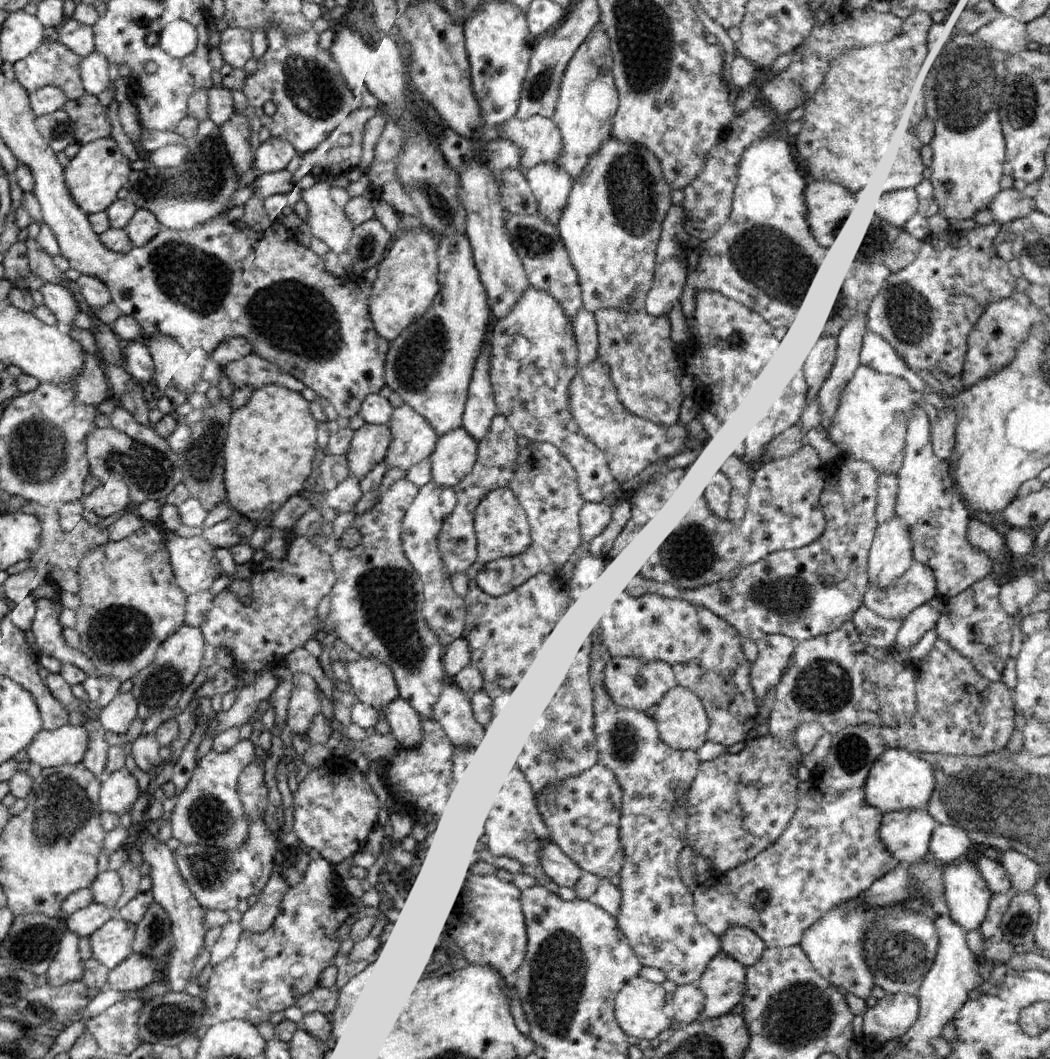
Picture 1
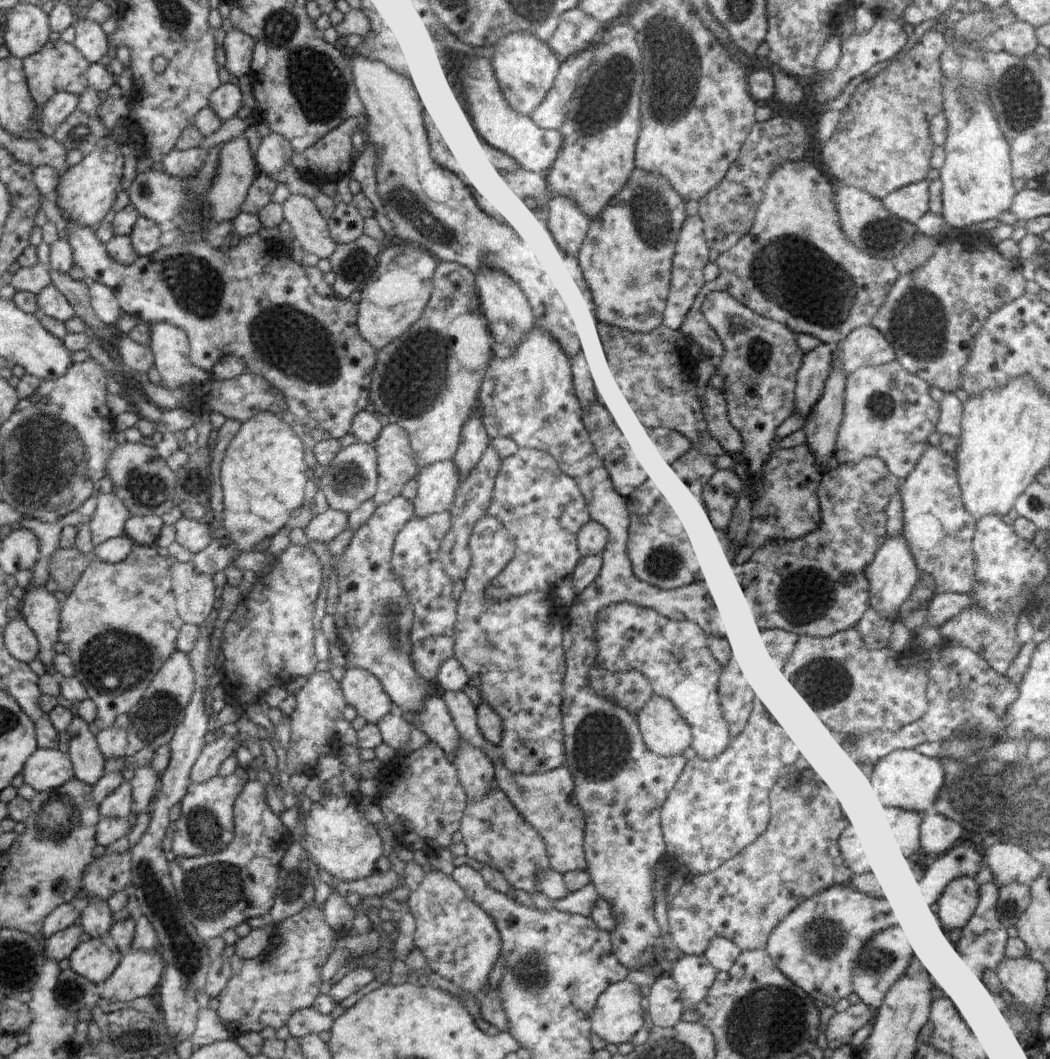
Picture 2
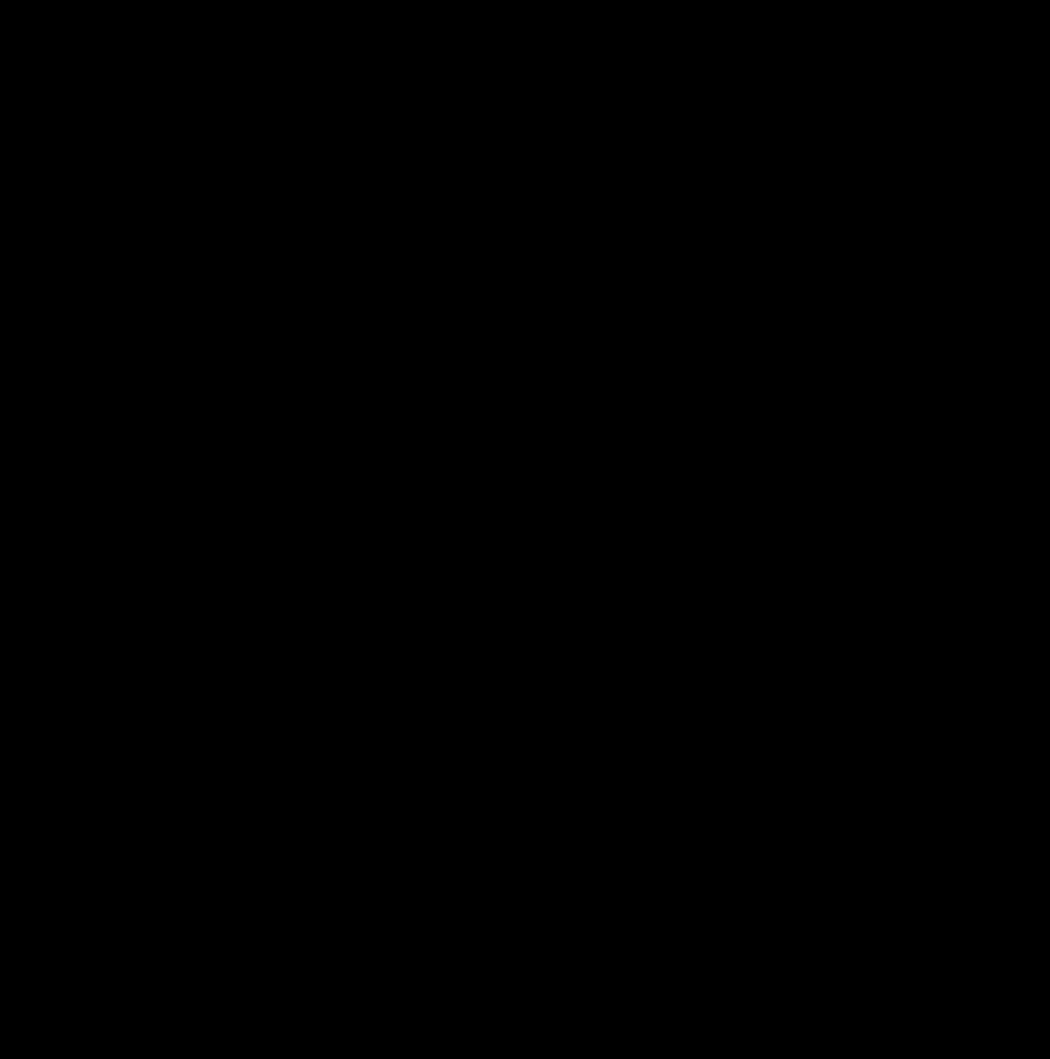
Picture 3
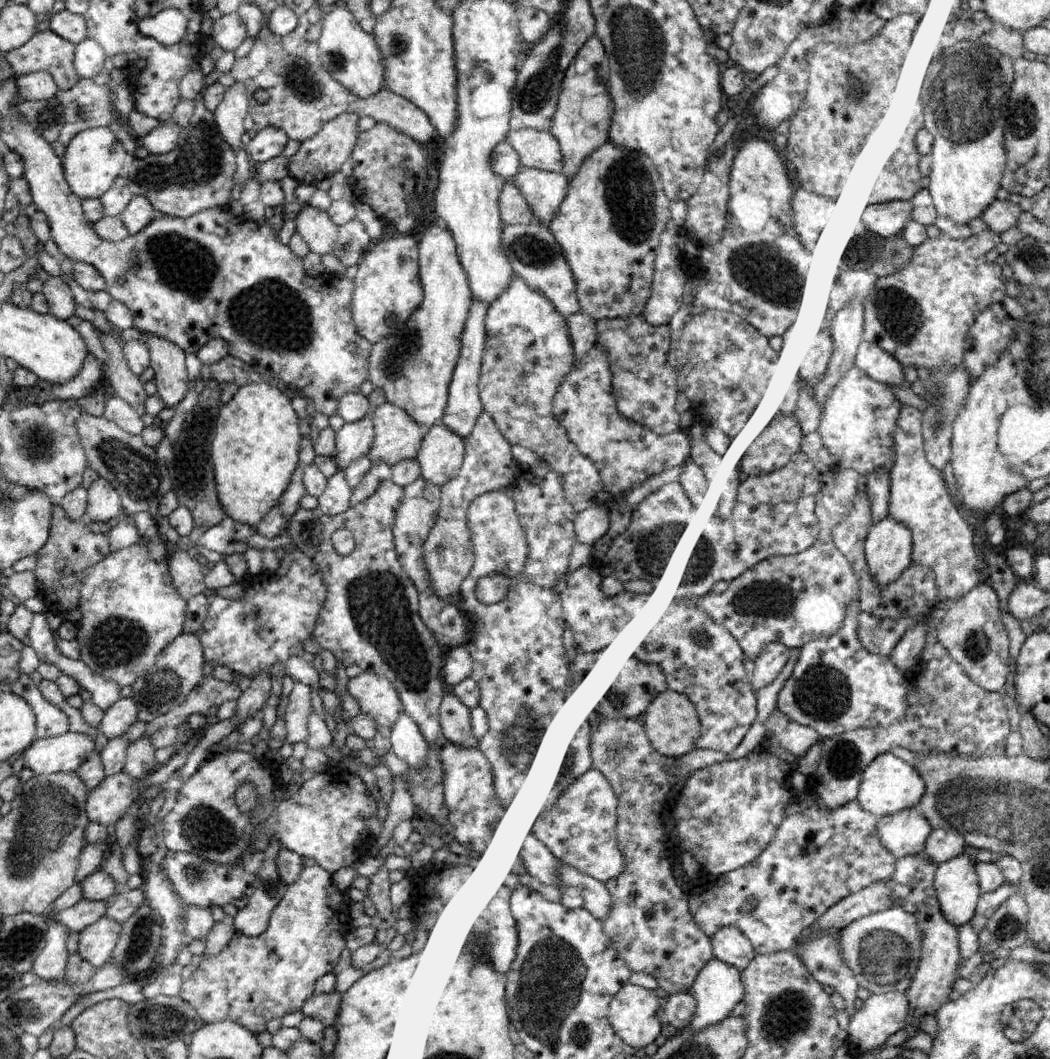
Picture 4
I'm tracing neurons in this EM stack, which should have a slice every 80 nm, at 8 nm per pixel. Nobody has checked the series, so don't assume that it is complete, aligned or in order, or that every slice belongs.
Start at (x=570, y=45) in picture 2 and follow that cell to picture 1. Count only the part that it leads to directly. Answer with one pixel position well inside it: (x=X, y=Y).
(x=546, y=14)

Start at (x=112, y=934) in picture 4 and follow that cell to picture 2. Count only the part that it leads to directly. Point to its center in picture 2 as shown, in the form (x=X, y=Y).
(x=93, y=959)

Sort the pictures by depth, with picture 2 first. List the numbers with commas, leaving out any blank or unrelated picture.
2, 1, 4

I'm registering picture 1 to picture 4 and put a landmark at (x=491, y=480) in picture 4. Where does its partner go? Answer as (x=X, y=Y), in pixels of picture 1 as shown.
(x=500, y=475)

